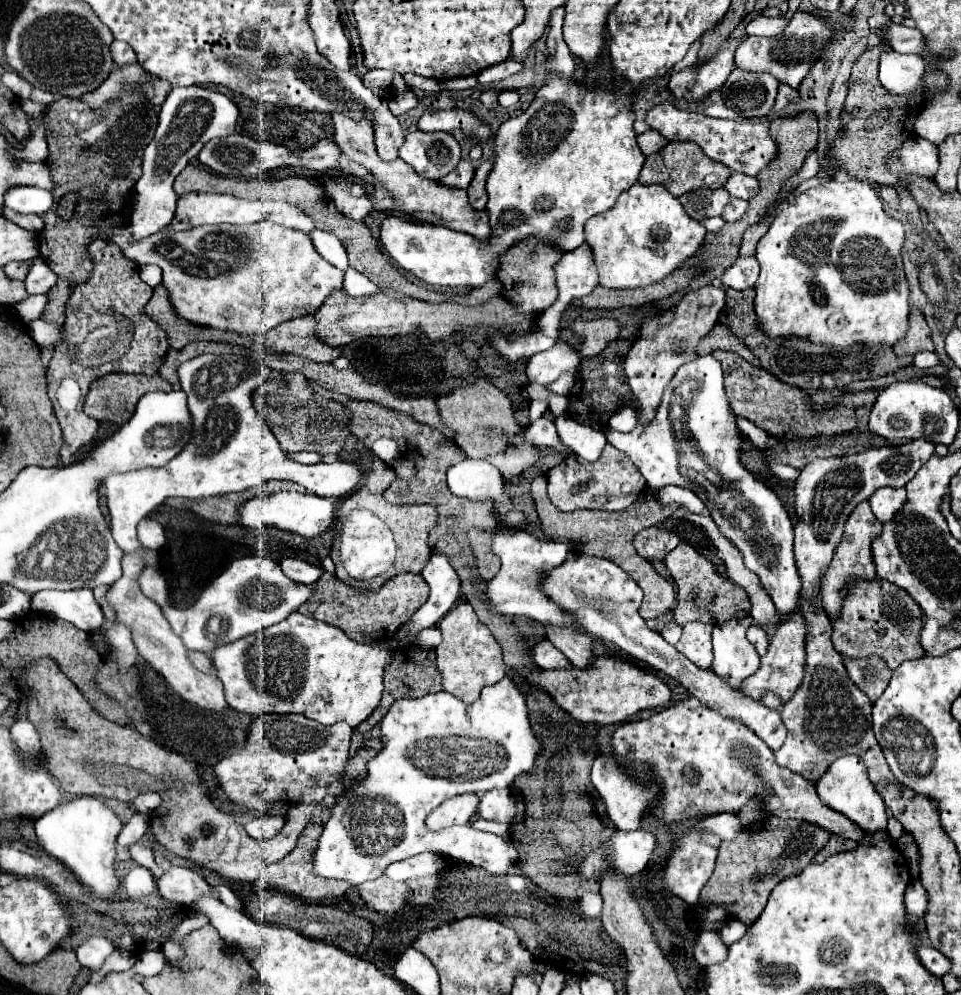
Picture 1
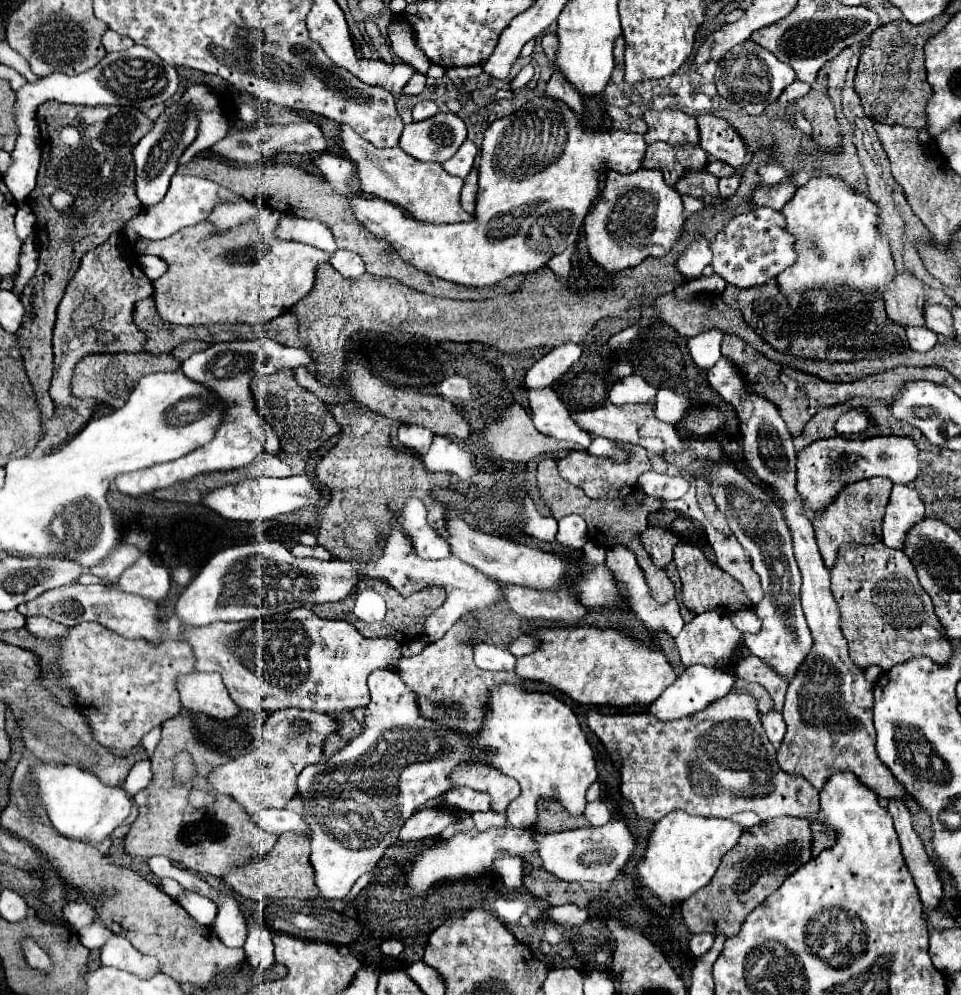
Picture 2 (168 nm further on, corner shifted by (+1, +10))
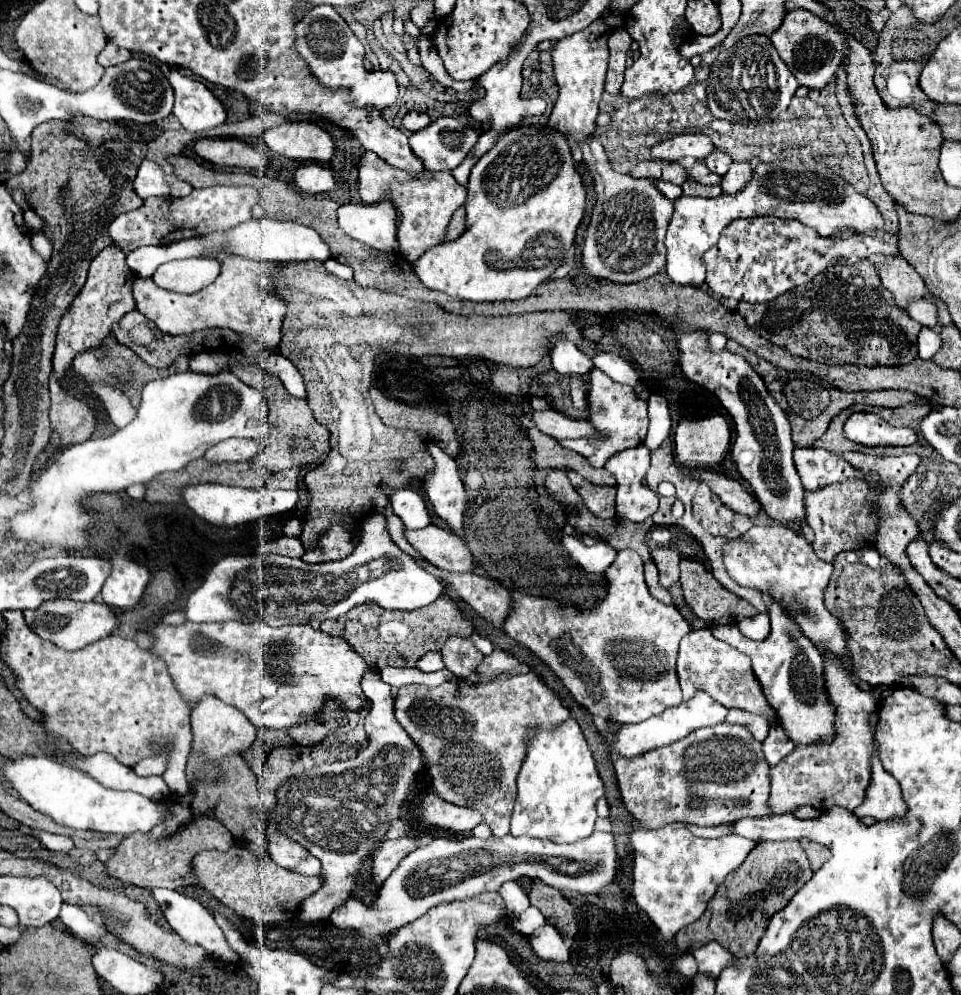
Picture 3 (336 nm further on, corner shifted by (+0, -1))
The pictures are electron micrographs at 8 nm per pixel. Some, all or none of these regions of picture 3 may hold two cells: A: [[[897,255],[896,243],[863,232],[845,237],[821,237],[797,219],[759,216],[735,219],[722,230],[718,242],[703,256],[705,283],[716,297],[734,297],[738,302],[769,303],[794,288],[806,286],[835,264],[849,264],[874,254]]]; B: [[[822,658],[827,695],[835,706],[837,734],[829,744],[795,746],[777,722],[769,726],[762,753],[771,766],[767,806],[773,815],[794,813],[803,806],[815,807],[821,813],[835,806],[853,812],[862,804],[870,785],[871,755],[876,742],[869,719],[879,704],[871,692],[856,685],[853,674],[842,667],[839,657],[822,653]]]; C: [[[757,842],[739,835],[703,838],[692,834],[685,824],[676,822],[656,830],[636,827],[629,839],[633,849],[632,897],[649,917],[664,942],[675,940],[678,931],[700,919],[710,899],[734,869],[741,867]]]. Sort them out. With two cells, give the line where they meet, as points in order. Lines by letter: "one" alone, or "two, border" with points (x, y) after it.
A: one
B: two, border (795, 746), (777, 763), (771, 766)
C: one

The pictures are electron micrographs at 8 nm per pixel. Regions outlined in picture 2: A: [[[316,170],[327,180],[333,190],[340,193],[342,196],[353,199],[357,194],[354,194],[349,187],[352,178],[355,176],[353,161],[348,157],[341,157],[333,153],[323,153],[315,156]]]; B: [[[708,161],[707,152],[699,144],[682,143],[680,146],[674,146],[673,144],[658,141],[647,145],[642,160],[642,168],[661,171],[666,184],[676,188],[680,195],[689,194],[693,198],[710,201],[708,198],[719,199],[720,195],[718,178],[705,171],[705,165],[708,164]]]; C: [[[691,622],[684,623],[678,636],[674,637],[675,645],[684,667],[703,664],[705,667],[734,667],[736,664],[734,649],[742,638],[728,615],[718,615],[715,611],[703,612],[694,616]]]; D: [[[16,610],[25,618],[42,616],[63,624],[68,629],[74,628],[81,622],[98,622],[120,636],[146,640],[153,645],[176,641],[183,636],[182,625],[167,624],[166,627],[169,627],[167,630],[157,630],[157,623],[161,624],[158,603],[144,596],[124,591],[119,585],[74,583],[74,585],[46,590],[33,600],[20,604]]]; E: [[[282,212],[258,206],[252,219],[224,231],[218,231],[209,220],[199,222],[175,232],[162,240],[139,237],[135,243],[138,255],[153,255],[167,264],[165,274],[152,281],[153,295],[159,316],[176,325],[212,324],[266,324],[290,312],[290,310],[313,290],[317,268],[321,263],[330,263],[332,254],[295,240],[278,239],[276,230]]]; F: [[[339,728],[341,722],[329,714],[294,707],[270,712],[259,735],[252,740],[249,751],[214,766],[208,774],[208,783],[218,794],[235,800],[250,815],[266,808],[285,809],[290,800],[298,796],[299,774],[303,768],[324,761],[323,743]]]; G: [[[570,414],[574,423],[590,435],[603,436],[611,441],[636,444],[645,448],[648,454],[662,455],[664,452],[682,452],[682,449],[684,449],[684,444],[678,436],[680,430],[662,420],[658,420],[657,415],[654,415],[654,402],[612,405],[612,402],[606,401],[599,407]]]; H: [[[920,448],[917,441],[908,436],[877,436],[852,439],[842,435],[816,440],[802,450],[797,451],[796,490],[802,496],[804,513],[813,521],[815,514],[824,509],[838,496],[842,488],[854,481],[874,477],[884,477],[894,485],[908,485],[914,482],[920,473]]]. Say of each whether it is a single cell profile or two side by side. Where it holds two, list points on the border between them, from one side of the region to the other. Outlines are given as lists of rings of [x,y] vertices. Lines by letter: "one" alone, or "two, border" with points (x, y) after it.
A: one
B: two, border (704, 170), (688, 171), (674, 187)
C: one
D: one
E: one
F: one
G: one
H: one

